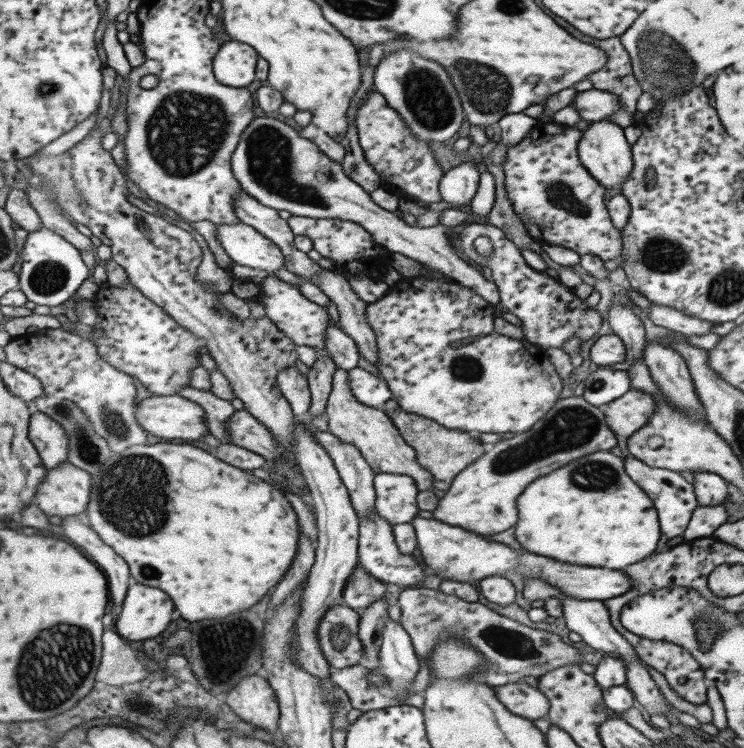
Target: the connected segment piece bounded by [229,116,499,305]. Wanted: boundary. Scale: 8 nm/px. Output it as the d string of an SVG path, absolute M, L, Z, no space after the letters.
M256 117L239 134L239 140L231 154L231 172L244 194L260 204L284 210L292 216L349 220L359 224L371 235L371 239L390 253L399 253L419 264L437 270L445 280L459 284L481 296L485 302L499 302L497 285L485 279L465 260L461 260L451 244L451 232L438 224L431 228L409 226L395 214L382 210L369 198L361 186L352 182L341 171L341 163L325 156L313 141L302 137L291 126L271 117Z

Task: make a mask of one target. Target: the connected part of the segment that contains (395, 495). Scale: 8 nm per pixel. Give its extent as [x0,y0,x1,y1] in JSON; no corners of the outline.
[374,473,417,526]

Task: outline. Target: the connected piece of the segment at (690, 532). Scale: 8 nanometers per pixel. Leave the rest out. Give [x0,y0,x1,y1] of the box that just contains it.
[681,503,727,541]

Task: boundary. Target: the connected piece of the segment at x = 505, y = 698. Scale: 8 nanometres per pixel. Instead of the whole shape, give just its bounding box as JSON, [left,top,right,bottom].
[494,683,549,719]

